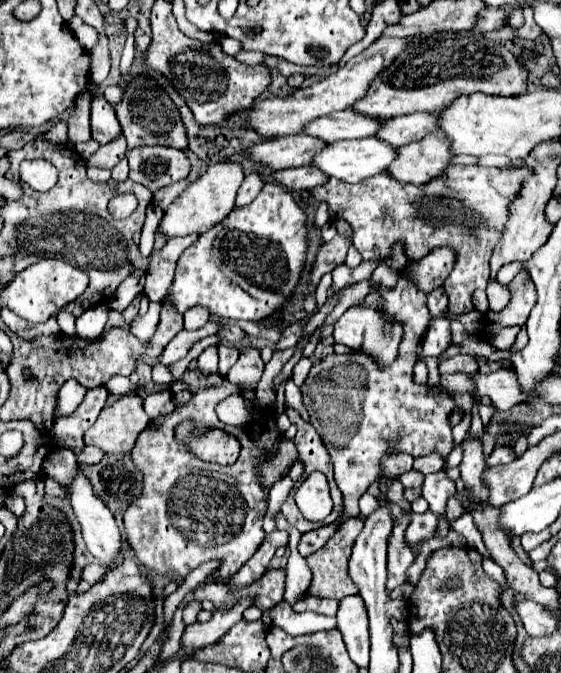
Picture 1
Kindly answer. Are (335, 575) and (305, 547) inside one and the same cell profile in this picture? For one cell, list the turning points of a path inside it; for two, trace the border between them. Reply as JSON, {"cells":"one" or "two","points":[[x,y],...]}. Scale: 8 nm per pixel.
{"cells":"two","points":[[306,558],[325,546],[325,543],[339,530],[343,520]]}

